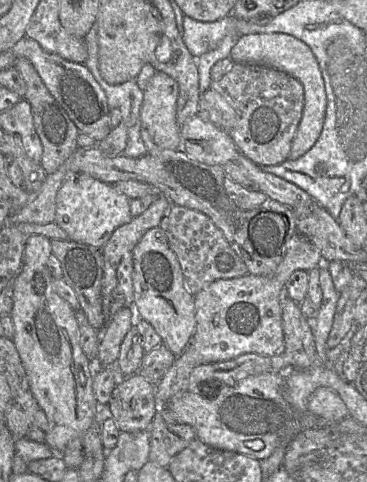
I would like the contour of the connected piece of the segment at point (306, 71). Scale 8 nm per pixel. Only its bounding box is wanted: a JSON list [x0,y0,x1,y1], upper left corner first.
[228,33,327,160]

